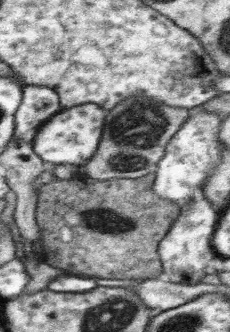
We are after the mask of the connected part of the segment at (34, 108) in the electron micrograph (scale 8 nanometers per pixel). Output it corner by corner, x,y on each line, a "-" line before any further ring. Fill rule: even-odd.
27,85
24,87
24,101
16,113
16,137
25,139
29,131
40,127
59,113
61,107
59,95
49,87

